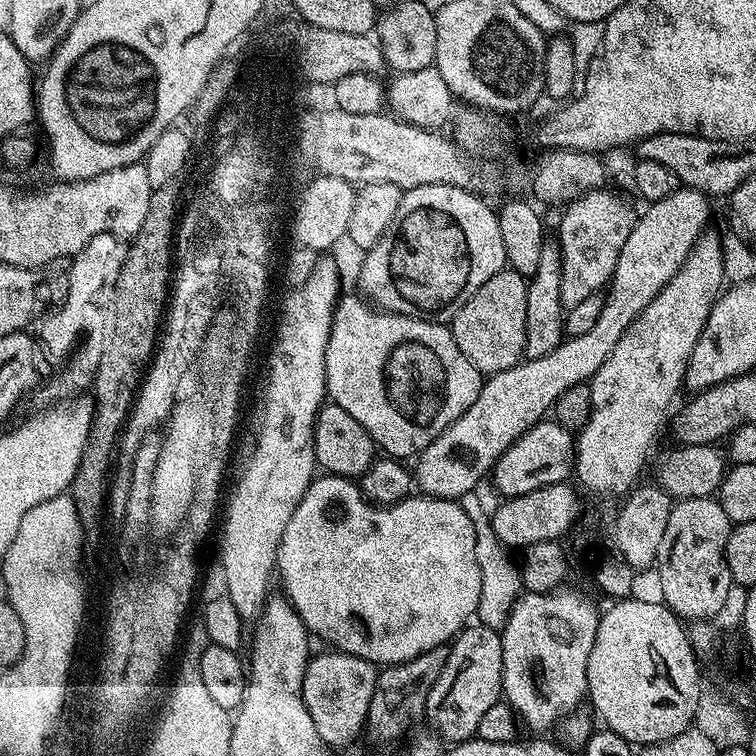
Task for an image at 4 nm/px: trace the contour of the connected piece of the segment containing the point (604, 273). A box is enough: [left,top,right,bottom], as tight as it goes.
[558,191,634,309]

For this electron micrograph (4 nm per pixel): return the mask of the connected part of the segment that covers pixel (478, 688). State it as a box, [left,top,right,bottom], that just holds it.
[424,622,504,742]

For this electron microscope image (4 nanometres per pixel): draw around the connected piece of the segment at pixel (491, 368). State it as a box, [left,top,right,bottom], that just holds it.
[450,270,528,374]

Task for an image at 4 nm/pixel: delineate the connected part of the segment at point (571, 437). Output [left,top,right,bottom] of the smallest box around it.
[490,418,577,498]

